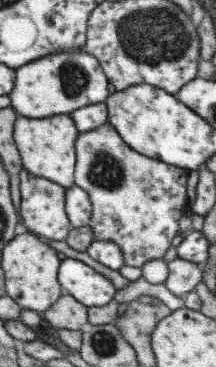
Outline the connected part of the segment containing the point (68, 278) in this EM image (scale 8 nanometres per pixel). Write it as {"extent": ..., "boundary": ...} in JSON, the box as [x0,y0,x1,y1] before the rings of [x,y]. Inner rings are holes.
{"extent":[56,259,116,307],"boundary":[[[77,259],[61,260],[56,278],[62,293],[74,297],[85,307],[103,307],[114,299],[116,289],[111,281]]]}

